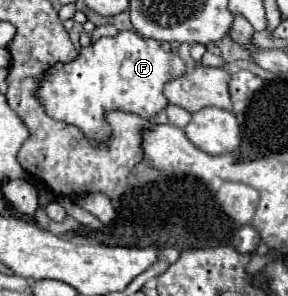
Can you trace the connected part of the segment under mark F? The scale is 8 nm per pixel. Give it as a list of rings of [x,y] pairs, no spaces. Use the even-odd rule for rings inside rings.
[[[118,32],[114,38],[100,38],[88,48],[82,48],[74,62],[52,66],[40,82],[38,98],[52,118],[78,126],[88,138],[104,140],[110,134],[110,126],[104,120],[108,110],[150,118],[168,106],[162,92],[164,84],[184,72],[182,58],[166,52],[158,40],[144,38],[136,32]]]

